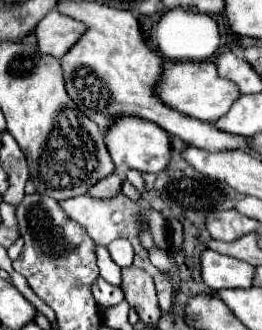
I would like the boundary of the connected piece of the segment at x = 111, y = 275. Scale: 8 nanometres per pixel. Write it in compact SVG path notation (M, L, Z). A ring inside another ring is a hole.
M95 245L95 252L100 276L106 280L108 284L120 288L120 266L116 266L116 264L112 262L112 258L110 258L110 254L108 254L105 246Z

